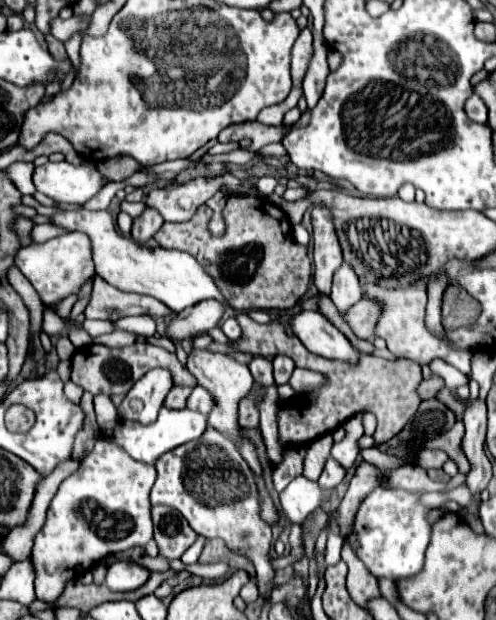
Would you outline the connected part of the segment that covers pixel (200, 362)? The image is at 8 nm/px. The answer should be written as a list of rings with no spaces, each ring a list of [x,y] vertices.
[[[192,350],[188,354],[188,372],[196,378],[198,386],[206,388],[214,396],[214,408],[208,414],[208,424],[220,432],[228,432],[230,436],[236,436],[238,432],[238,420],[236,420],[236,408],[238,402],[248,396],[248,392],[254,386],[254,378],[246,364],[234,360],[232,356],[210,352],[210,350]]]

